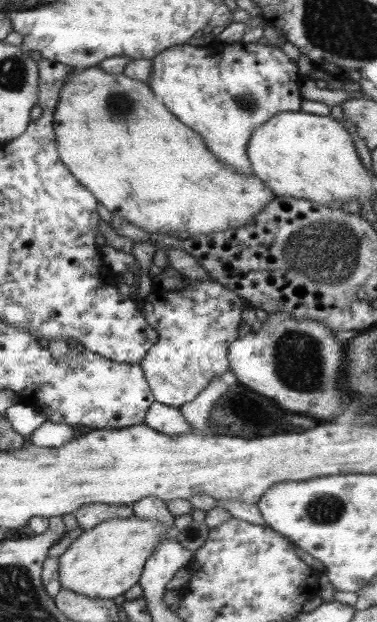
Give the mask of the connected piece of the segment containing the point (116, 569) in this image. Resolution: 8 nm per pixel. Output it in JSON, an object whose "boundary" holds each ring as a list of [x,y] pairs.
{"boundary":[[[137,517],[105,520],[94,528],[84,530],[66,550],[58,556],[57,582],[61,590],[67,590],[89,599],[115,599],[123,595],[140,577],[145,559],[161,539],[173,538],[174,527],[165,527],[157,521],[145,521]]]}

